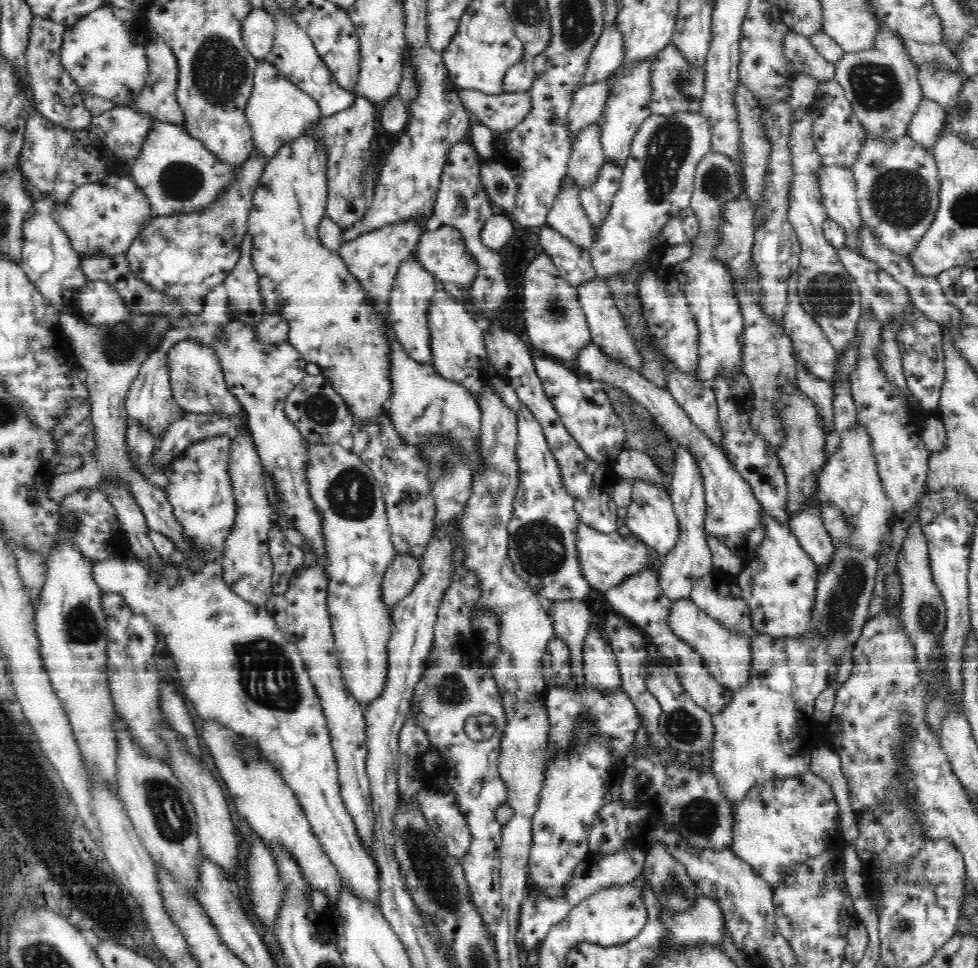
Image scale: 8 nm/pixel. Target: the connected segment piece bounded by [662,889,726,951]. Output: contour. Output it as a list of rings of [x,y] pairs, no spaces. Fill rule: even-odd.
[[[698,889],[696,902],[688,910],[665,910],[662,906],[662,921],[671,931],[667,939],[676,950],[681,946],[696,943],[711,943],[722,951],[724,942],[724,926],[722,909],[711,898],[705,897]]]

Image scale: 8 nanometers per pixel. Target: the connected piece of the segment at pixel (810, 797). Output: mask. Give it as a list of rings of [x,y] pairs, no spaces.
[[[811,769],[756,785],[734,810],[732,825],[730,847],[734,854],[752,865],[752,869],[773,888],[802,864],[835,848],[843,839],[840,809],[832,787]]]

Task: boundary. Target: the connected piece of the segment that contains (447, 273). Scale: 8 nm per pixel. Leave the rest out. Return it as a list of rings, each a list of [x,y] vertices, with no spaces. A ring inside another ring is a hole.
[[[440,226],[434,231],[427,231],[419,238],[416,257],[425,270],[436,276],[435,280],[454,284],[456,288],[469,288],[472,280],[475,280],[478,271],[478,263],[471,257],[468,249],[464,246],[462,235],[459,230],[451,226]]]

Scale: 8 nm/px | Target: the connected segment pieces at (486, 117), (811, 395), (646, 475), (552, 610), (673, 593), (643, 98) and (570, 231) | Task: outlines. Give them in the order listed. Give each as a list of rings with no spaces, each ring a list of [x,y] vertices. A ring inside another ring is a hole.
[[[458,89],[457,94],[474,121],[489,127],[494,133],[512,131],[524,121],[524,118],[528,117],[528,113],[533,106],[531,92],[529,90],[489,96],[488,94],[482,94],[479,90]]]
[[[796,351],[796,379],[798,387],[813,402],[813,408],[816,409],[817,416],[821,420],[821,428],[825,429],[827,436],[836,431],[835,409],[834,409],[834,391],[830,382],[821,381],[820,378],[810,376],[805,372],[797,358]]]
[[[632,449],[622,450],[614,473],[622,479],[651,480],[656,486],[666,490],[666,482],[662,481],[662,472],[657,469],[654,460],[646,452]]]
[[[575,599],[553,600],[547,607],[553,622],[554,634],[562,639],[570,649],[570,667],[572,667],[572,685],[585,683],[582,665],[582,647],[588,634],[591,620],[590,610],[585,601]]]
[[[679,445],[674,449],[675,455],[675,470],[674,477],[671,479],[671,500],[673,509],[680,523],[680,538],[676,541],[674,548],[665,556],[662,556],[661,567],[659,568],[659,585],[664,592],[664,596],[670,601],[679,599],[689,599],[694,583],[706,576],[712,571],[713,558],[712,551],[708,546],[707,534],[705,533],[705,517],[706,517],[706,502],[705,502],[705,487],[704,479],[700,473],[700,467],[697,466],[696,458],[693,458],[691,453],[686,452]]]
[[[650,61],[636,64],[634,68],[628,69],[615,81],[614,96],[608,97],[602,116],[601,145],[606,160],[613,165],[624,168],[624,164],[630,156],[631,142],[646,118],[651,116],[649,109],[650,86],[649,86]]]
[[[565,181],[556,195],[545,224],[585,249],[590,249],[593,243],[591,222],[580,203],[579,186],[575,183]]]

